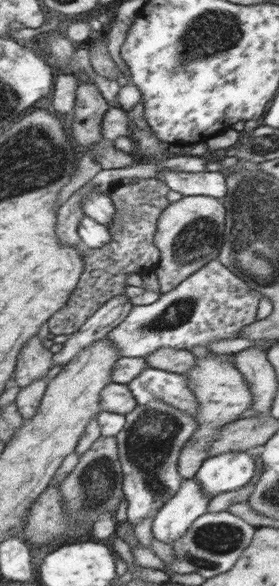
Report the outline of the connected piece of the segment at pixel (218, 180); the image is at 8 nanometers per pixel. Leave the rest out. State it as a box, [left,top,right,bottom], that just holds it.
[156,169,226,198]

